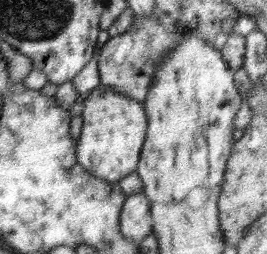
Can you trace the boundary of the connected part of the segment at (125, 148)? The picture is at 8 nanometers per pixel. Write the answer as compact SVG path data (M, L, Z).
M102 83L92 89L83 102L81 116L84 123L76 147L78 163L88 174L92 174L92 177L118 182L130 172L137 170L147 132L143 103Z

